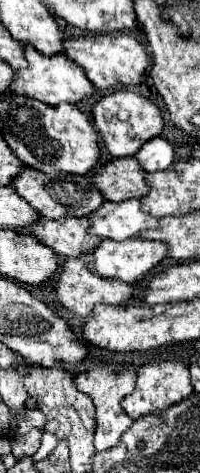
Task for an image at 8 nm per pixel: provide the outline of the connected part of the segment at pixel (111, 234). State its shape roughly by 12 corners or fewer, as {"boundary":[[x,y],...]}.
{"boundary":[[139,199],[105,201],[91,213],[91,235],[125,241],[159,219]]}

